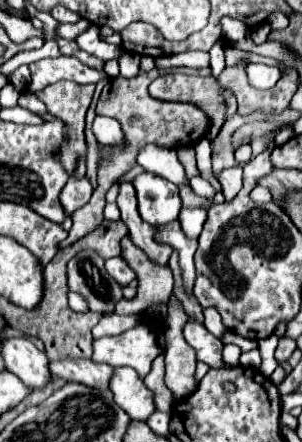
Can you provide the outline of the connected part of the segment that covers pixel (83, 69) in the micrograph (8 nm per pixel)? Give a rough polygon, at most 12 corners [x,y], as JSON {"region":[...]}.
{"region":[[75,56],[39,60],[31,66],[29,92],[59,80],[97,84],[107,74]]}

